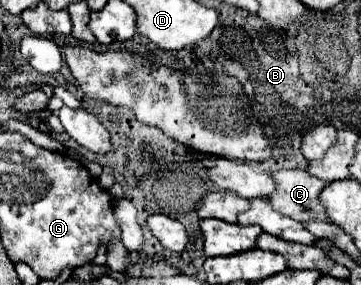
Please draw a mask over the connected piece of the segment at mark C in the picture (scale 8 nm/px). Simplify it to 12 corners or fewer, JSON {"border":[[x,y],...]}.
{"border":[[280,169],[274,209],[306,223],[330,223],[320,201],[326,181]]}

